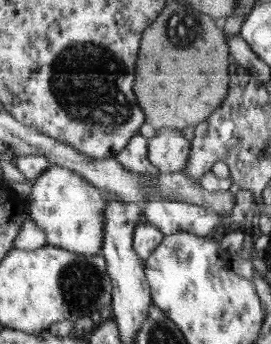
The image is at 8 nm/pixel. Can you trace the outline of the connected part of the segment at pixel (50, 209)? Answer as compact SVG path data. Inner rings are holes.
M52 164L41 175L41 178L33 182L31 194L30 218L46 232L47 244L52 244L51 246L84 257L97 256L100 254L100 250L103 251L104 235L107 232L107 219L104 216L104 209L108 208L108 200L104 198L104 192L100 188L93 186L84 176L78 175L76 171Z

